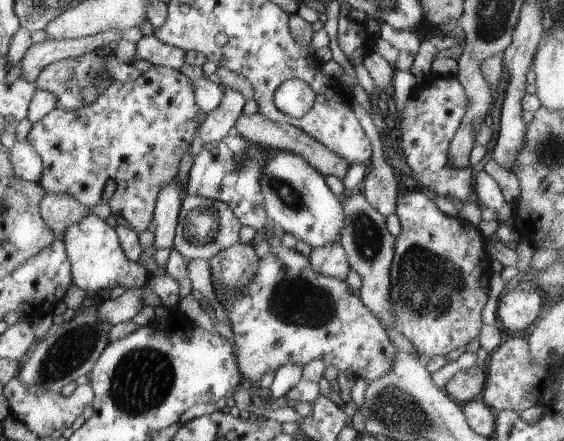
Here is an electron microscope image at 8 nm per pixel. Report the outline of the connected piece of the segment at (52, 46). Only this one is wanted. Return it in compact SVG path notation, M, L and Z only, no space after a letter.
M137 27L127 30L106 30L87 38L71 40L48 39L42 43L33 43L25 56L20 60L19 70L21 78L27 82L35 82L39 73L48 65L63 59L77 58L88 52L94 51L102 45L129 40L137 44L143 38L143 32Z

